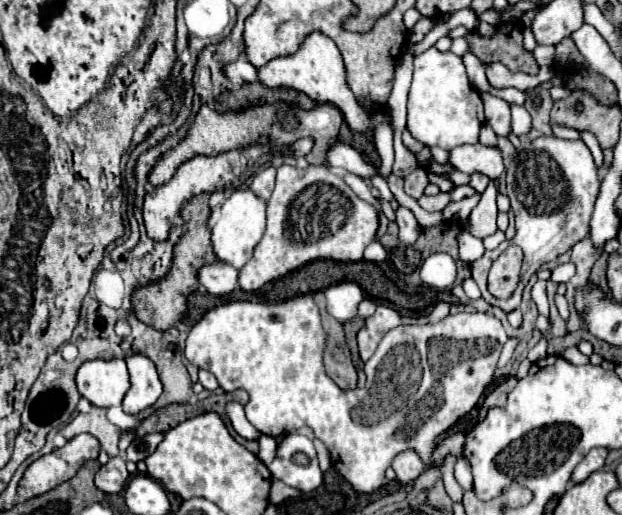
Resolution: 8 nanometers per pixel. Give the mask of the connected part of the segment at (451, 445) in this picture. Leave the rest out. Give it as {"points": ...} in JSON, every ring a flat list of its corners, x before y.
{"points":[[456,433,456,435,444,439,434,451,434,465,440,467,446,453,454,453,456,457,462,457,462,447,464,447,464,433]]}

